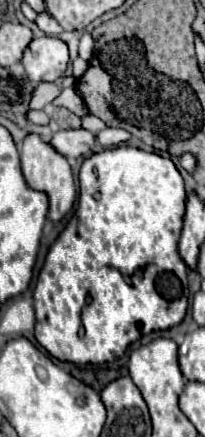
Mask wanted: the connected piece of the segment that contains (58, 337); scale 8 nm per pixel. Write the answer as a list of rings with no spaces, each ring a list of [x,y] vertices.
[[[115,147],[115,149],[105,149],[101,153],[93,153],[87,157],[81,165],[79,171],[79,183],[81,183],[81,197],[75,215],[69,219],[67,227],[63,233],[57,237],[57,241],[51,245],[45,265],[39,271],[39,279],[33,291],[33,307],[37,325],[35,325],[35,337],[41,347],[45,347],[55,359],[59,361],[69,361],[69,363],[107,363],[119,359],[119,355],[125,353],[125,349],[137,341],[139,337],[151,333],[151,331],[163,331],[169,327],[175,327],[177,323],[183,321],[187,313],[187,299],[189,299],[189,283],[187,283],[187,265],[181,259],[177,251],[177,241],[183,225],[183,215],[185,215],[185,187],[183,187],[183,177],[173,165],[171,159],[161,157],[157,153],[147,153],[137,147]]]

